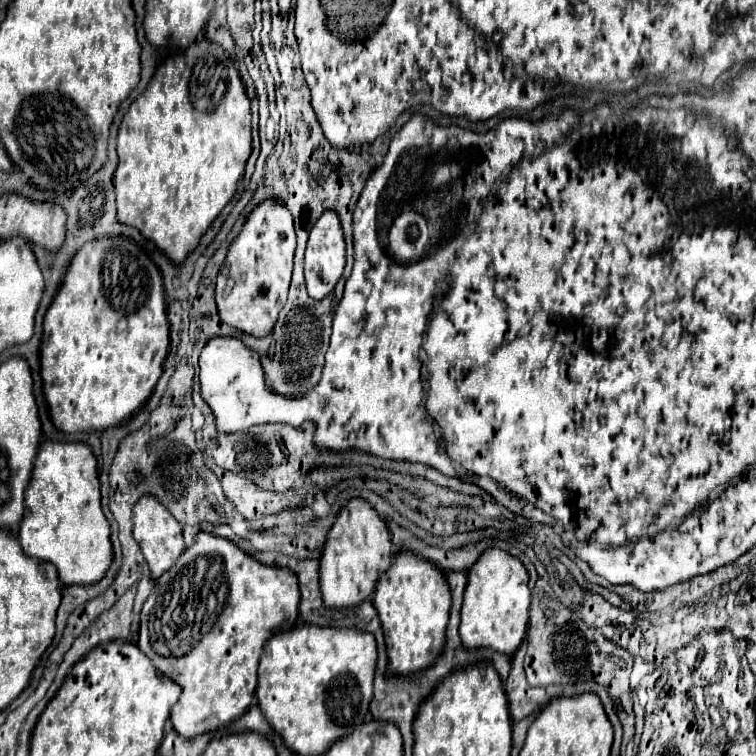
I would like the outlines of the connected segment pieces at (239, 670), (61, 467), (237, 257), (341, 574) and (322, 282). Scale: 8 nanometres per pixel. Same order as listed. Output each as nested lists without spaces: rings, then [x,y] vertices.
[[[207,531],[197,535],[195,543],[185,549],[169,573],[165,573],[155,583],[153,593],[141,609],[139,627],[139,649],[151,661],[153,657],[165,657],[165,661],[173,657],[171,679],[183,687],[183,693],[171,707],[171,723],[181,737],[193,739],[197,735],[215,731],[225,723],[239,719],[247,711],[257,687],[257,665],[261,649],[269,637],[297,625],[297,609],[299,587],[297,577],[289,569],[275,565],[267,567],[241,551],[229,539],[211,535]]]
[[[45,441],[39,447],[39,455],[33,463],[33,477],[25,491],[25,517],[21,521],[19,543],[29,557],[51,561],[61,577],[61,583],[69,585],[93,585],[103,579],[113,561],[113,545],[109,539],[109,523],[101,509],[97,459],[85,443],[53,443]]]
[[[275,199],[263,201],[247,219],[241,233],[231,243],[227,255],[229,269],[229,293],[217,291],[215,301],[219,307],[219,317],[223,323],[251,333],[253,337],[265,337],[273,331],[279,311],[283,309],[289,293],[293,255],[295,255],[295,227],[289,209]]]
[[[351,499],[337,515],[321,555],[319,573],[323,603],[329,609],[347,609],[361,605],[361,601],[371,599],[379,573],[389,569],[391,559],[393,549],[385,521],[367,501]]]
[[[325,211],[317,223],[313,225],[307,241],[307,251],[305,251],[305,283],[307,283],[307,293],[313,299],[323,299],[333,291],[337,285],[339,277],[343,275],[346,265],[346,243],[343,241],[343,229],[339,215],[335,211]]]

